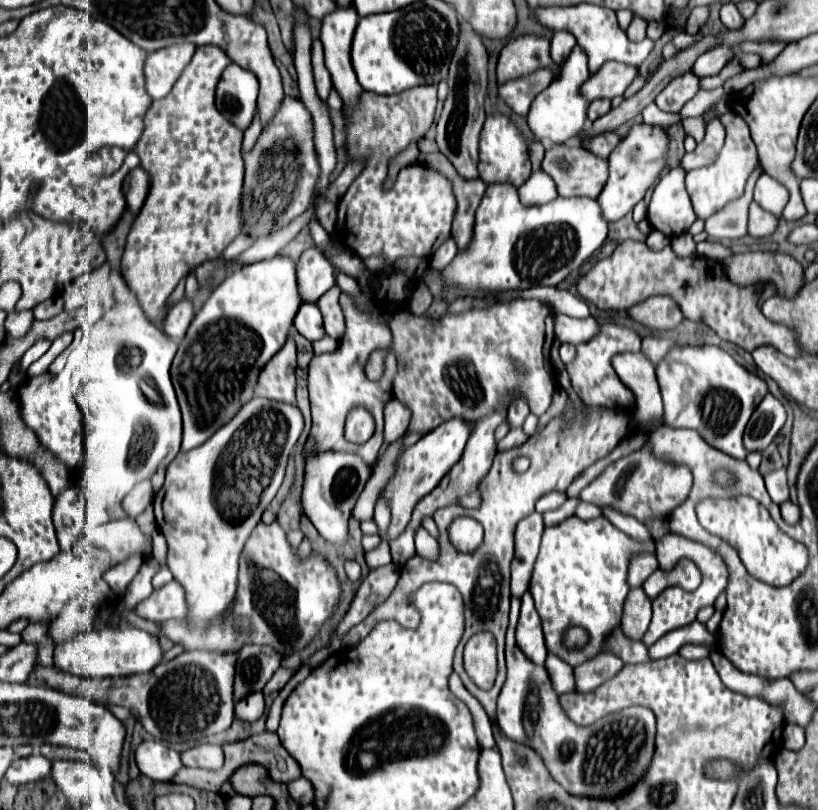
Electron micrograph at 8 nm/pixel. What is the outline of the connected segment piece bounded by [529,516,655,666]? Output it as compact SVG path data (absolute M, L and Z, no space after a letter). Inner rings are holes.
M571 516L561 524L545 528L529 594L535 600L535 608L543 620L545 642L553 654L571 666L579 666L599 654L605 636L621 622L623 602L629 592L629 558L643 550L653 552L655 544L637 542L627 534L621 534L607 518L583 522L581 518ZM573 626L579 626L589 634L589 642L581 648L567 648L563 644L563 632Z

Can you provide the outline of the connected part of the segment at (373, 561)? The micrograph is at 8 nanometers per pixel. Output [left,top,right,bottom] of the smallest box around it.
[365,542,391,570]

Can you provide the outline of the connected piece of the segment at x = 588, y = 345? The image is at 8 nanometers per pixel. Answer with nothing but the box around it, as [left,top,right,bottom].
[565,324,641,410]

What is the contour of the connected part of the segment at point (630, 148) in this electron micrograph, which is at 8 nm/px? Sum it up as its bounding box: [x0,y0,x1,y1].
[597,122,669,222]

